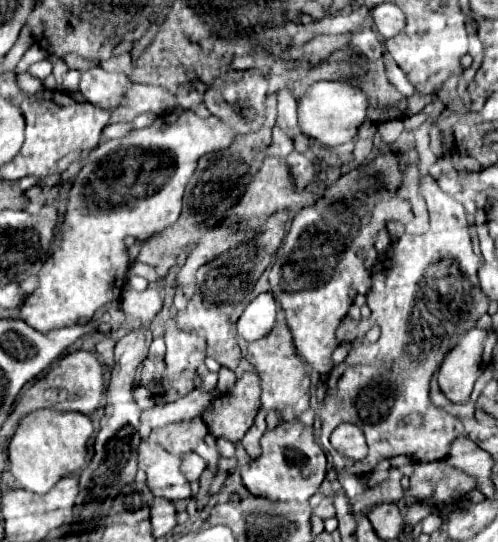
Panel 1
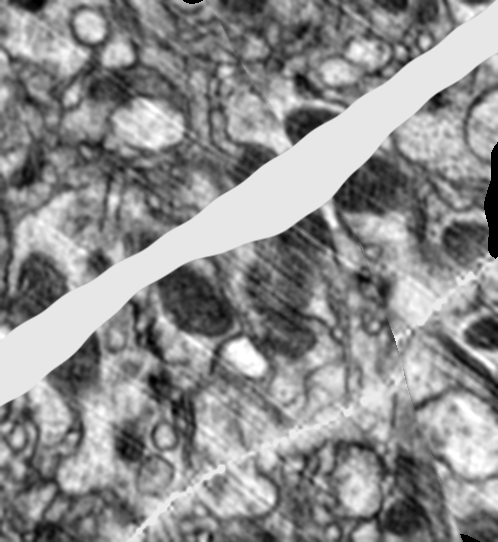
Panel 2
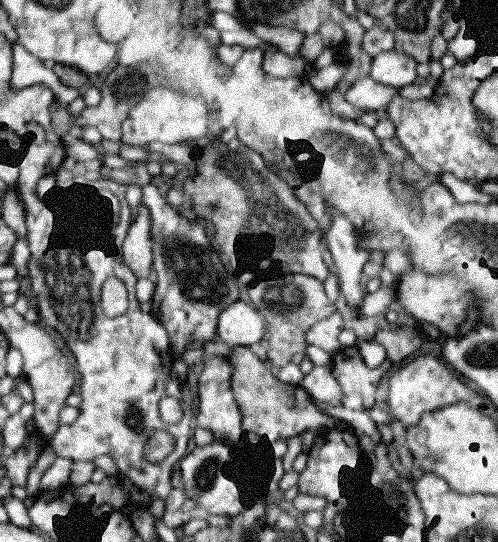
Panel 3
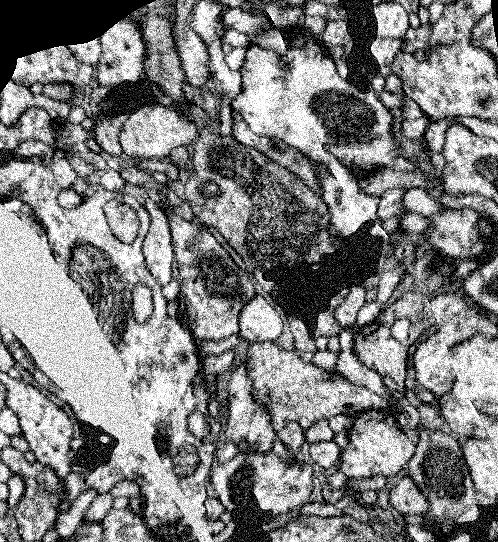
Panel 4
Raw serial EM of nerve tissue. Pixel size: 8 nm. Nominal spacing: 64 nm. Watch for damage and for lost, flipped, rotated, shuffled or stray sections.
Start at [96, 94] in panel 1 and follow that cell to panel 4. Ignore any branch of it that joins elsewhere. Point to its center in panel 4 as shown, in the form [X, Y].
[388, 20]

